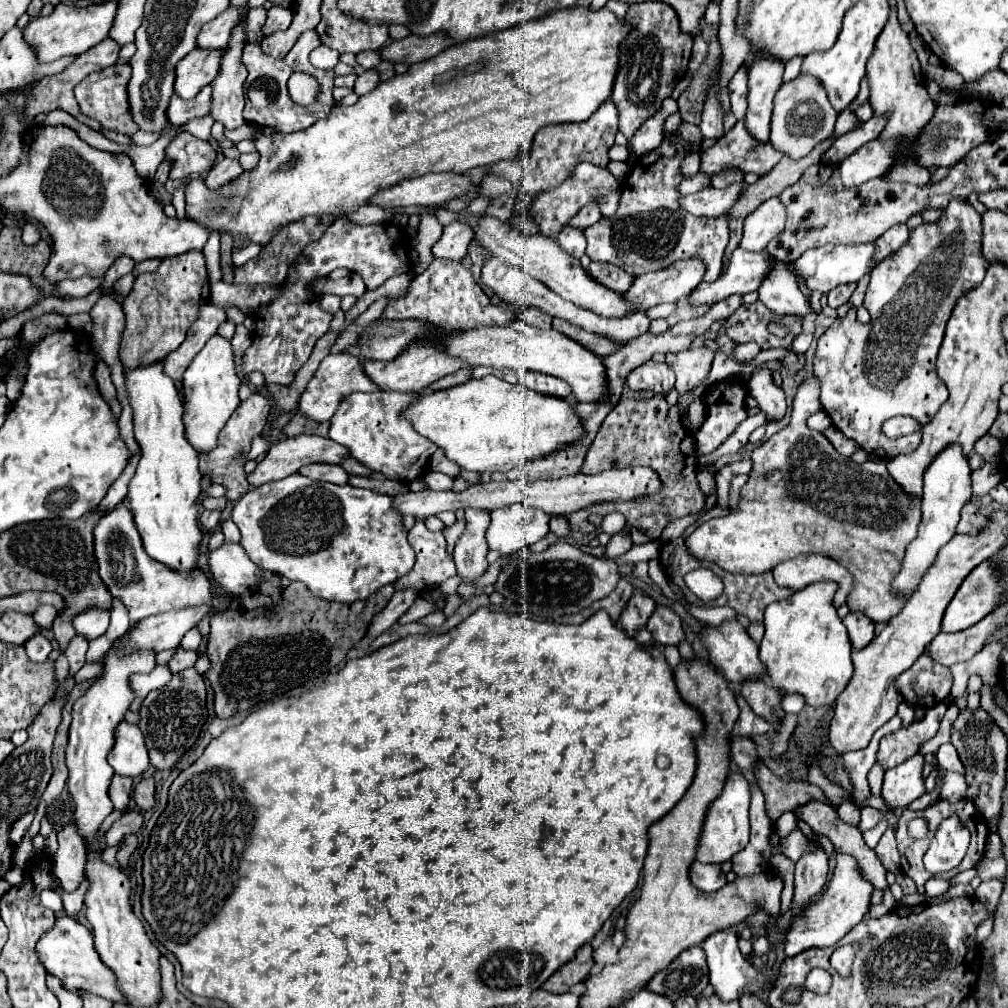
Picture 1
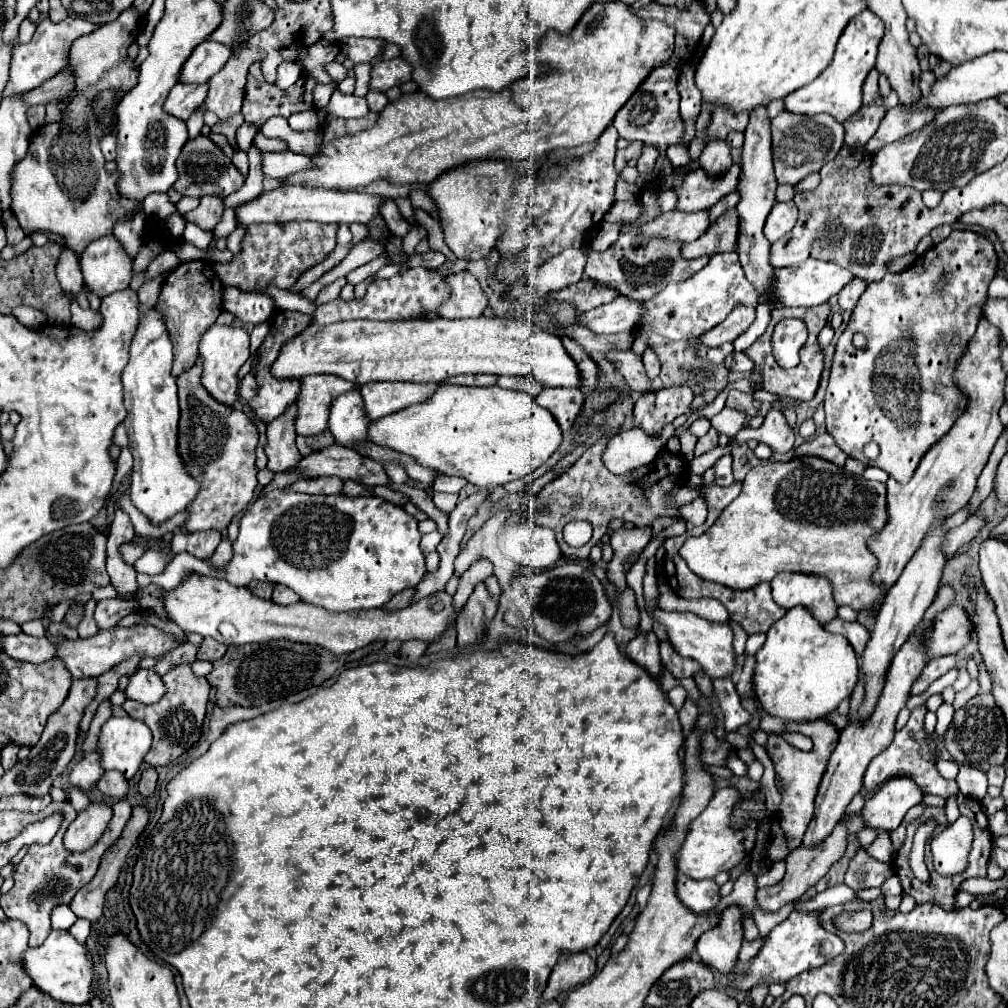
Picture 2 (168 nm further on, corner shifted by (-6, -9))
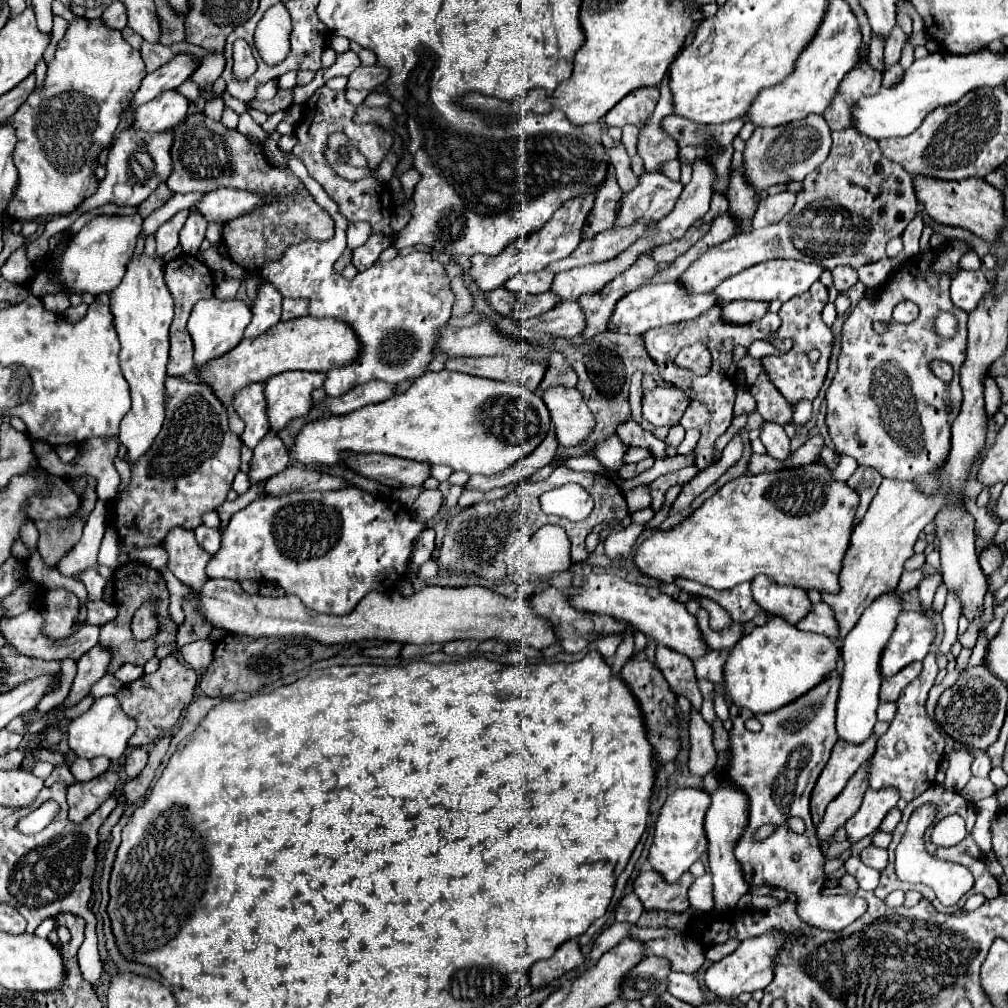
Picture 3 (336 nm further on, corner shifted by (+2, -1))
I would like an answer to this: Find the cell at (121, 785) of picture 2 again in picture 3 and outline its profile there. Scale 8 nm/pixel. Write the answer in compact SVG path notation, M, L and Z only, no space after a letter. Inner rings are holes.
M96 757L96 759L74 759L70 771L76 777L76 781L90 781L106 773L110 767L110 761L106 757Z

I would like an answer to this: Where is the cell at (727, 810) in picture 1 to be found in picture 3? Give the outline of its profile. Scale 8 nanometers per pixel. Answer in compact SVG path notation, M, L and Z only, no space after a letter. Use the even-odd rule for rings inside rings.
M688 787L688 789L676 789L664 803L660 817L656 821L656 833L654 843L648 853L648 861L652 867L668 881L680 879L692 863L700 861L702 855L708 851L708 839L704 831L704 815L710 805L710 793Z

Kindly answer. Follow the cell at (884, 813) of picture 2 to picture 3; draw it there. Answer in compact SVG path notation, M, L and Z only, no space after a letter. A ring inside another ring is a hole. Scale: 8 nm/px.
M884 787L884 789L866 789L864 793L864 801L860 805L860 809L846 821L846 831L848 831L848 841L856 843L858 839L872 835L882 819L886 817L886 813L896 807L900 799L900 793L896 787Z

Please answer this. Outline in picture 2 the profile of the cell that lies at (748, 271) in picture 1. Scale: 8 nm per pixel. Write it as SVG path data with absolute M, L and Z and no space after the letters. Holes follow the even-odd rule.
M736 251L716 253L708 265L686 281L672 283L656 297L644 303L644 321L640 325L666 339L692 339L722 323L736 305L756 305L758 291L746 279Z

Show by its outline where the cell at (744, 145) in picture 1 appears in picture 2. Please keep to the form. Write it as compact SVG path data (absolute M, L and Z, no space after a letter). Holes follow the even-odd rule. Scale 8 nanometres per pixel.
M732 165L722 177L714 179L708 177L700 167L696 167L684 177L682 185L674 189L678 195L678 203L674 209L682 213L696 213L710 209L720 197L736 189L738 173L740 173L740 165Z

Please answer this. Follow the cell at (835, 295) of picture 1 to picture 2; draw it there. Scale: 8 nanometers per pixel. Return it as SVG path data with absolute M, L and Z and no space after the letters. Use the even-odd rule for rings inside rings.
M852 279L848 285L844 285L844 289L838 293L838 305L844 309L844 311L852 311L860 299L860 295L864 293L866 289L866 283L860 281L860 279Z

